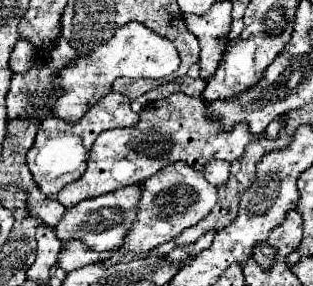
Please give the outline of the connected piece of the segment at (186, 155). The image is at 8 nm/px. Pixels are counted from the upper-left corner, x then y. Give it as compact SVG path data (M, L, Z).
M171 94L167 98L151 102L139 112L139 116L141 120L137 122L137 126L121 130L105 130L105 134L97 136L87 160L85 174L57 194L57 200L65 208L73 208L81 200L113 192L121 186L141 184L145 182L145 178L153 176L155 172L177 160L183 160L197 170L201 170L207 160L233 162L241 158L241 154L251 142L259 138L277 140L279 134L285 130L283 116L275 118L261 134L251 134L247 122L237 122L237 126L225 130L219 118L213 118L213 114L209 114L201 98L189 98L185 94Z

